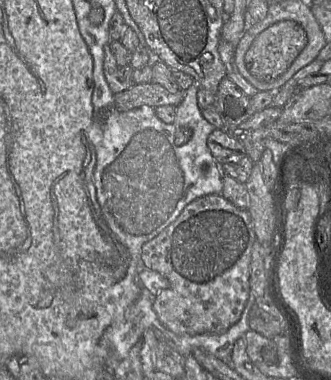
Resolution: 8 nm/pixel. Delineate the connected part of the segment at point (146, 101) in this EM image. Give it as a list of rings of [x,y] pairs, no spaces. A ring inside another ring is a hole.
[[[155,82],[134,84],[129,89],[114,94],[113,107],[117,111],[125,112],[147,105],[153,108],[159,106],[177,107],[184,98],[184,91],[171,93]]]

